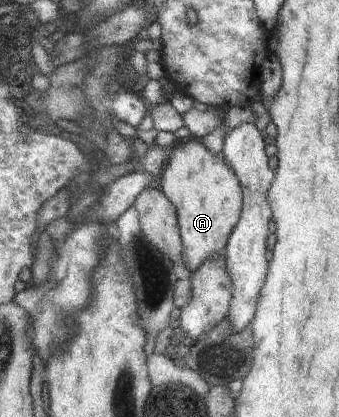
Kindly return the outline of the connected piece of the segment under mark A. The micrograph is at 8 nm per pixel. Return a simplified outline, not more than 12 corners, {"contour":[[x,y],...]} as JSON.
{"contour":[[174,145],[161,173],[184,271],[218,258],[244,193],[225,157]]}

